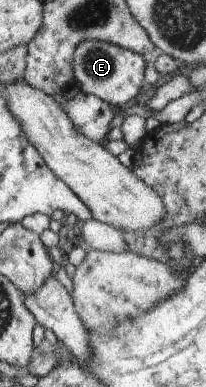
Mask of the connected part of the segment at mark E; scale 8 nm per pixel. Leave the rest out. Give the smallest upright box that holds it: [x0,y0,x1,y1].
[72,40,145,109]

